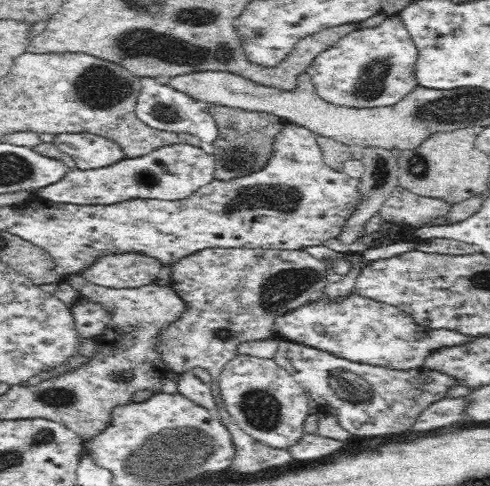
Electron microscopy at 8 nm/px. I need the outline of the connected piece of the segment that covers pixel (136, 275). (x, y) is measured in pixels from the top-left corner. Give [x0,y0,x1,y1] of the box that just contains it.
[81,252,164,288]

